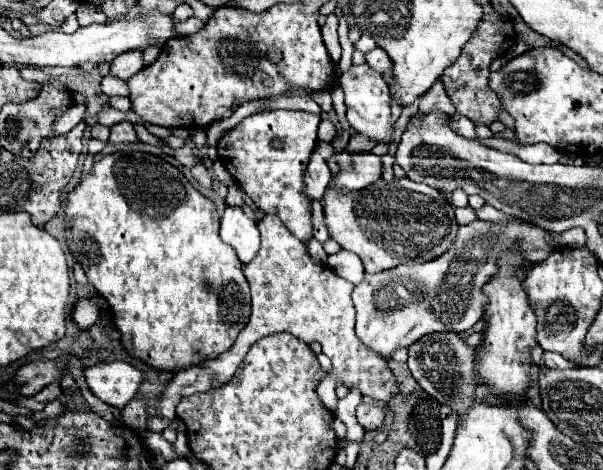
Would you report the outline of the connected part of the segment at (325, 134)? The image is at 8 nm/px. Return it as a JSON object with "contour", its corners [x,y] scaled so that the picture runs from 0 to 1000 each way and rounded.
{"contour":[[[532,253],[532,262],[529,262],[529,279],[526,279],[529,300],[542,300],[542,304],[549,304],[556,287],[559,287],[556,266],[552,266],[546,253]]]}

